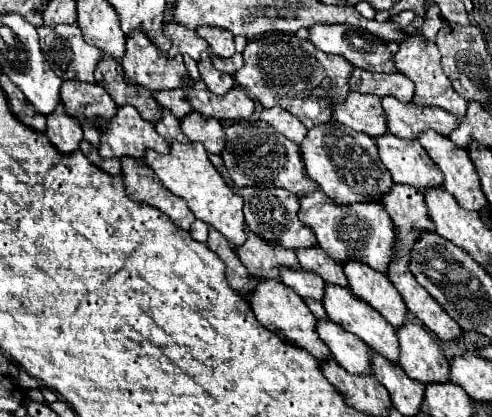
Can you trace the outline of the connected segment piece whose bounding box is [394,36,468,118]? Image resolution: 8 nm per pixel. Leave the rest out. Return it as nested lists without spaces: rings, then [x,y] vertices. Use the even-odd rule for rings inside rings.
[[[408,36],[404,42],[400,42],[400,52],[394,54],[394,64],[396,68],[408,76],[414,86],[416,86],[416,96],[414,96],[414,104],[416,106],[432,106],[432,108],[442,108],[450,114],[454,114],[456,118],[462,118],[466,114],[466,106],[468,102],[464,102],[464,98],[460,98],[448,76],[442,72],[442,66],[440,66],[440,52],[436,48],[434,42],[430,40],[424,40],[424,38],[418,38],[418,36]]]

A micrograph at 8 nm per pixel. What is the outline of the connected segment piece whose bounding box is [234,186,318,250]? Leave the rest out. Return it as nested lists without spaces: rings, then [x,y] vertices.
[[[238,188],[234,190],[244,198],[244,216],[246,216],[246,226],[260,236],[262,240],[274,242],[284,246],[286,250],[300,250],[308,246],[318,246],[316,236],[312,230],[308,230],[300,220],[298,220],[298,210],[300,210],[300,198],[284,188]]]

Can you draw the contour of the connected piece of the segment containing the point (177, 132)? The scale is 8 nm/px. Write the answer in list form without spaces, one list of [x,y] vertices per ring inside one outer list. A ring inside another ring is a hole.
[[[164,108],[162,120],[156,122],[154,126],[156,126],[158,134],[164,136],[168,142],[174,142],[174,140],[178,140],[178,142],[190,142],[190,140],[182,134],[182,130],[180,130],[180,120],[176,120],[176,118],[172,116],[172,112],[166,110],[166,108]]]

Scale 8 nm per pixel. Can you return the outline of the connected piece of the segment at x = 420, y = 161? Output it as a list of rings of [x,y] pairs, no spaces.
[[[392,134],[376,138],[380,160],[390,170],[396,184],[408,184],[418,190],[444,186],[444,174],[430,160],[418,140],[402,140]]]

